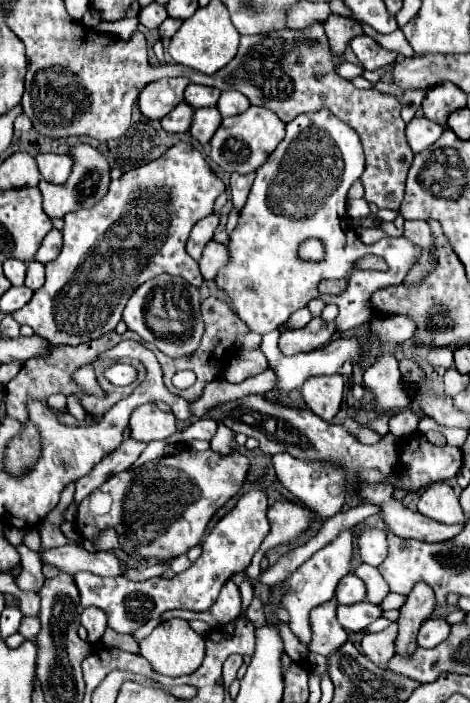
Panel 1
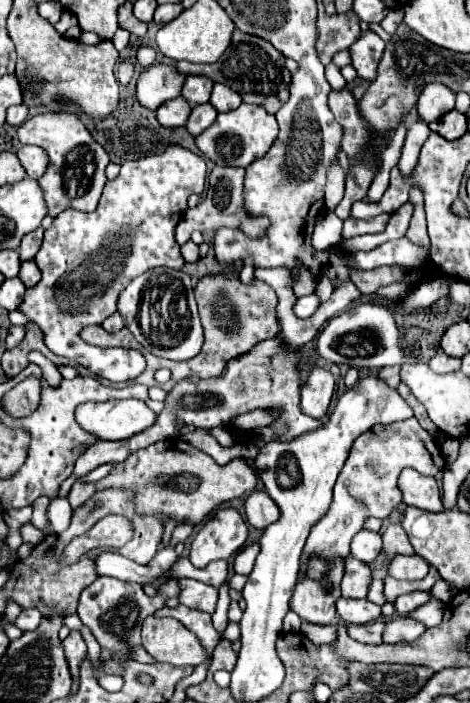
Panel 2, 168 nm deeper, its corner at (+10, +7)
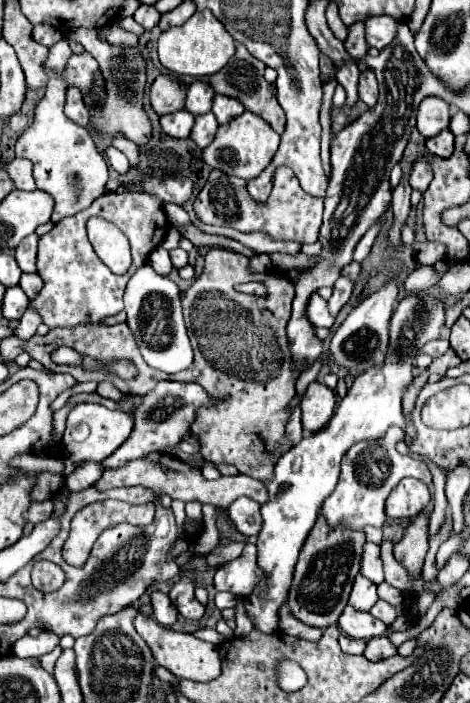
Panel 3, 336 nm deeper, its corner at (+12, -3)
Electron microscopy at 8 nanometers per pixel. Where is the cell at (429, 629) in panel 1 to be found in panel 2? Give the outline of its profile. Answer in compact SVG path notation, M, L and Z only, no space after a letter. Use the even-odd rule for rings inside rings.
M396 616L390 622L386 622L386 632L384 632L384 642L396 644L402 640L416 640L426 632L426 626L418 622L412 616Z

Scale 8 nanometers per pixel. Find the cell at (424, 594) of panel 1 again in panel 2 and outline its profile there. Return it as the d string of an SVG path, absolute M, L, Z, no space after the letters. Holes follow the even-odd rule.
M396 556L390 564L390 576L396 580L422 580L430 570L430 564L420 556Z

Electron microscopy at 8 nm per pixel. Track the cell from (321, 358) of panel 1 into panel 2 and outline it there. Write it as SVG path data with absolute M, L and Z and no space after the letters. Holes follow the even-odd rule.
M358 304L352 310L332 318L320 332L316 350L328 362L348 364L354 368L384 368L406 362L394 314L390 312L388 306L374 306L374 304Z

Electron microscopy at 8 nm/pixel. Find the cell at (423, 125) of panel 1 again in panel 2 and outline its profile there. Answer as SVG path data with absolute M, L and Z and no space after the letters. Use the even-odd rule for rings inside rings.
M418 120L414 122L410 128L408 128L408 134L406 134L406 142L404 142L404 148L402 148L402 156L400 156L400 162L398 162L398 168L402 170L402 174L410 174L414 164L418 162L418 154L420 154L420 148L422 144L426 142L426 138L430 136L430 128L424 120Z

